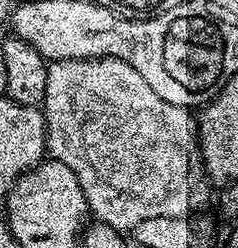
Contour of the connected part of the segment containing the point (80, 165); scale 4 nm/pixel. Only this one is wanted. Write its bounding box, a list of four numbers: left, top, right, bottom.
[42,58,210,232]

